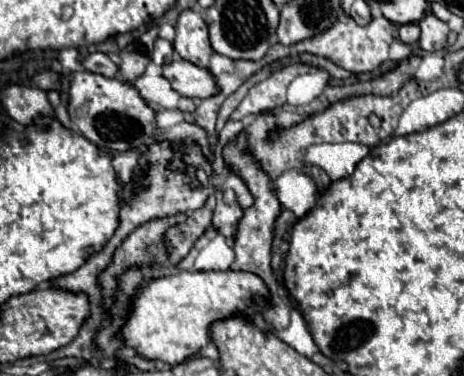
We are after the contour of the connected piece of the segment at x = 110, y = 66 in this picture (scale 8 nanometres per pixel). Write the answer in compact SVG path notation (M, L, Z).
M91 53L83 61L83 67L87 71L93 71L93 73L99 73L99 75L105 75L105 77L115 77L117 71L119 71L117 63L113 63L105 53Z

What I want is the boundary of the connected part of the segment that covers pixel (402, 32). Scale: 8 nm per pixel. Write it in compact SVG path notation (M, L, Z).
M409 23L409 25L401 25L399 27L399 39L407 45L415 45L419 41L419 25L417 23Z

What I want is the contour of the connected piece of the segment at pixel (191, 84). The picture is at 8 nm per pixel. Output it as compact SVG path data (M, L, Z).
M177 59L163 67L163 75L171 81L173 89L183 97L213 97L219 93L215 77L209 69L201 69L189 61Z

